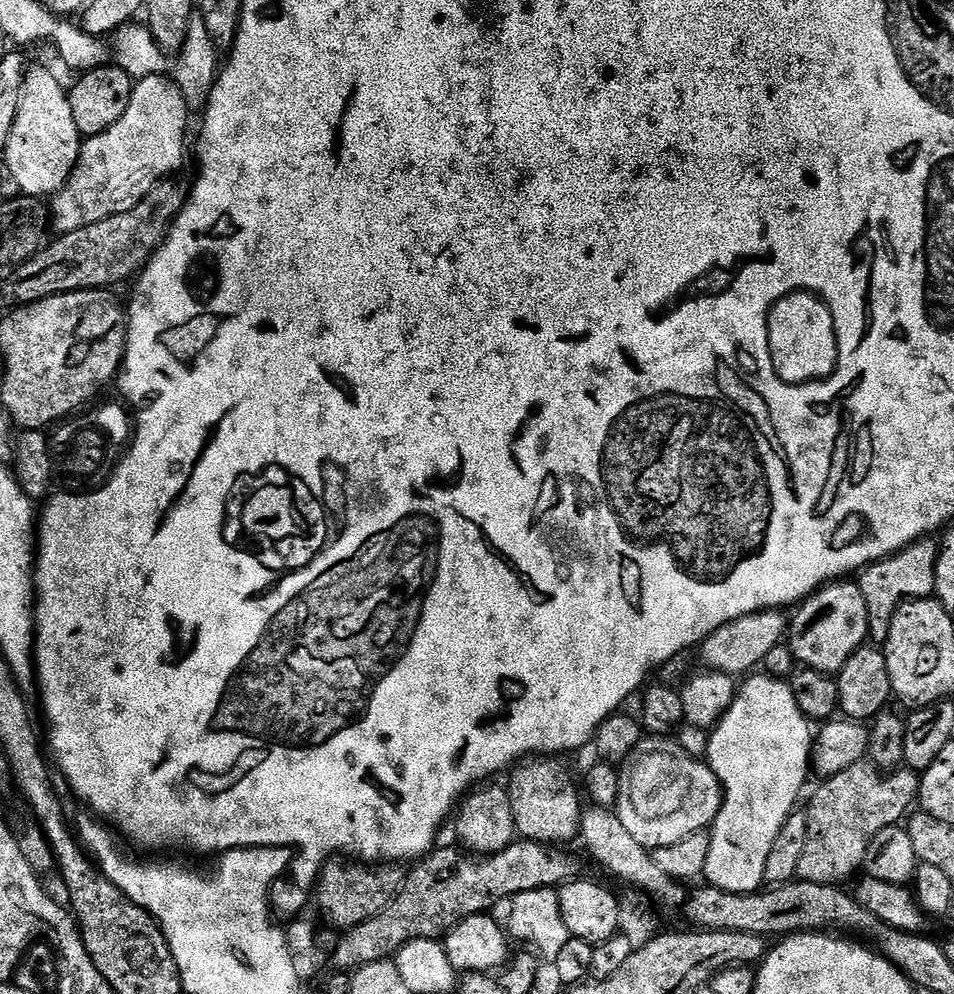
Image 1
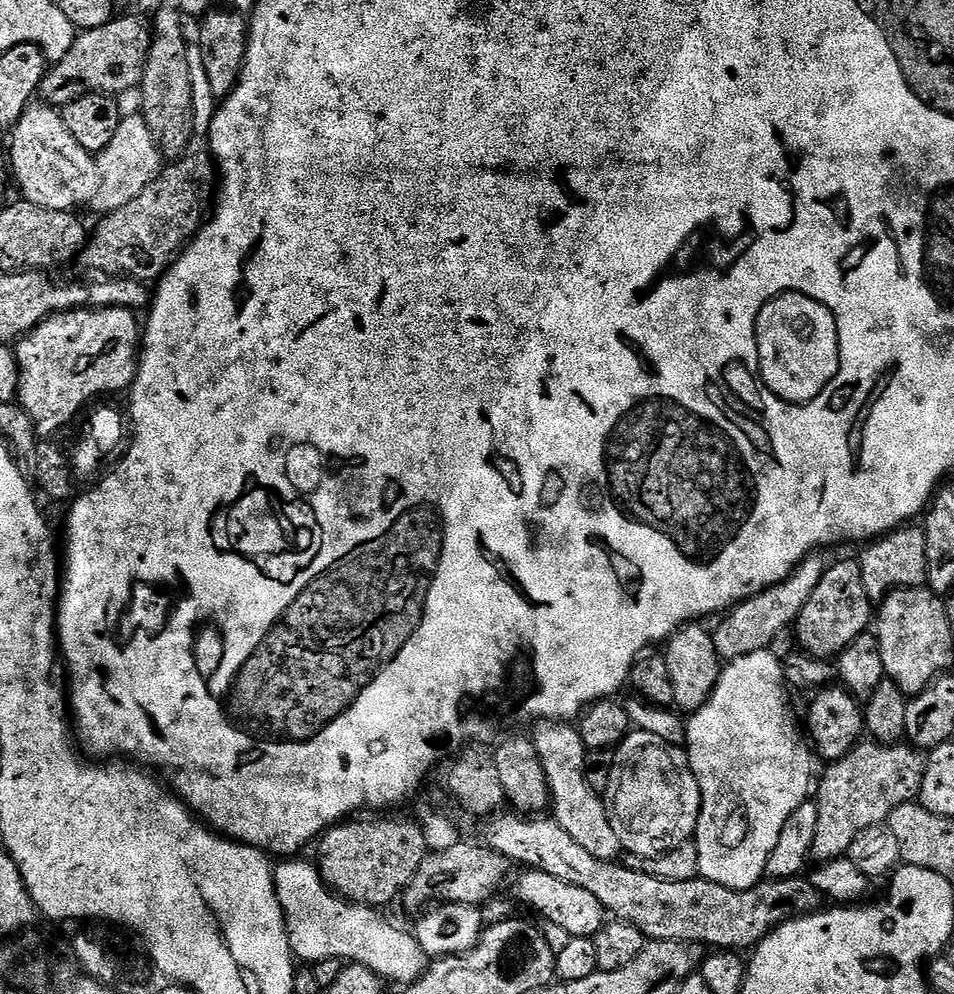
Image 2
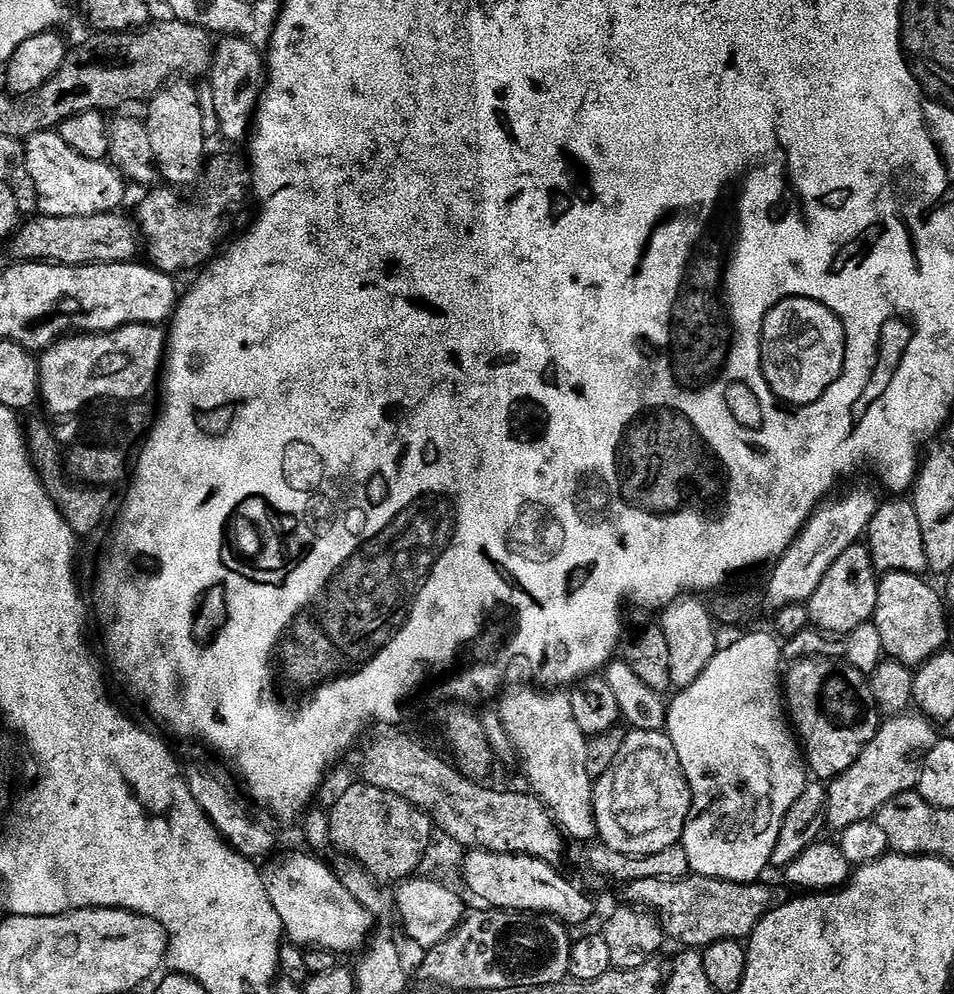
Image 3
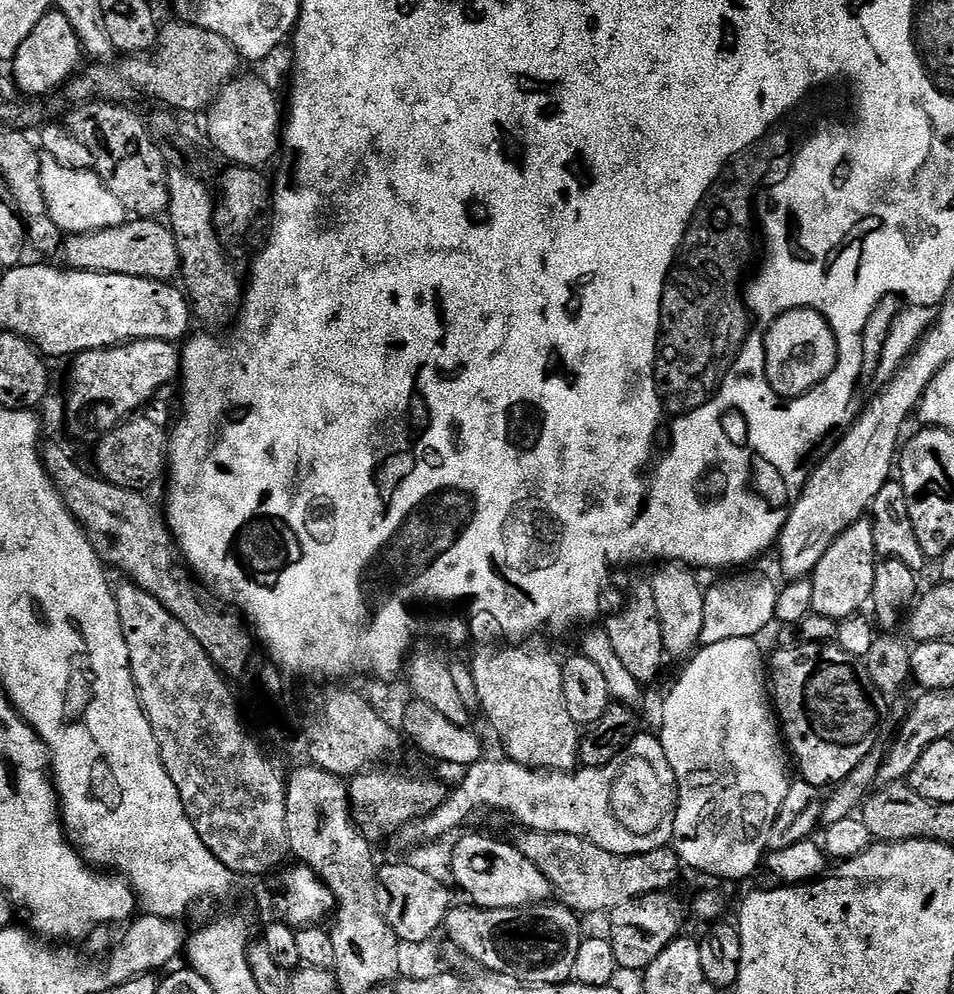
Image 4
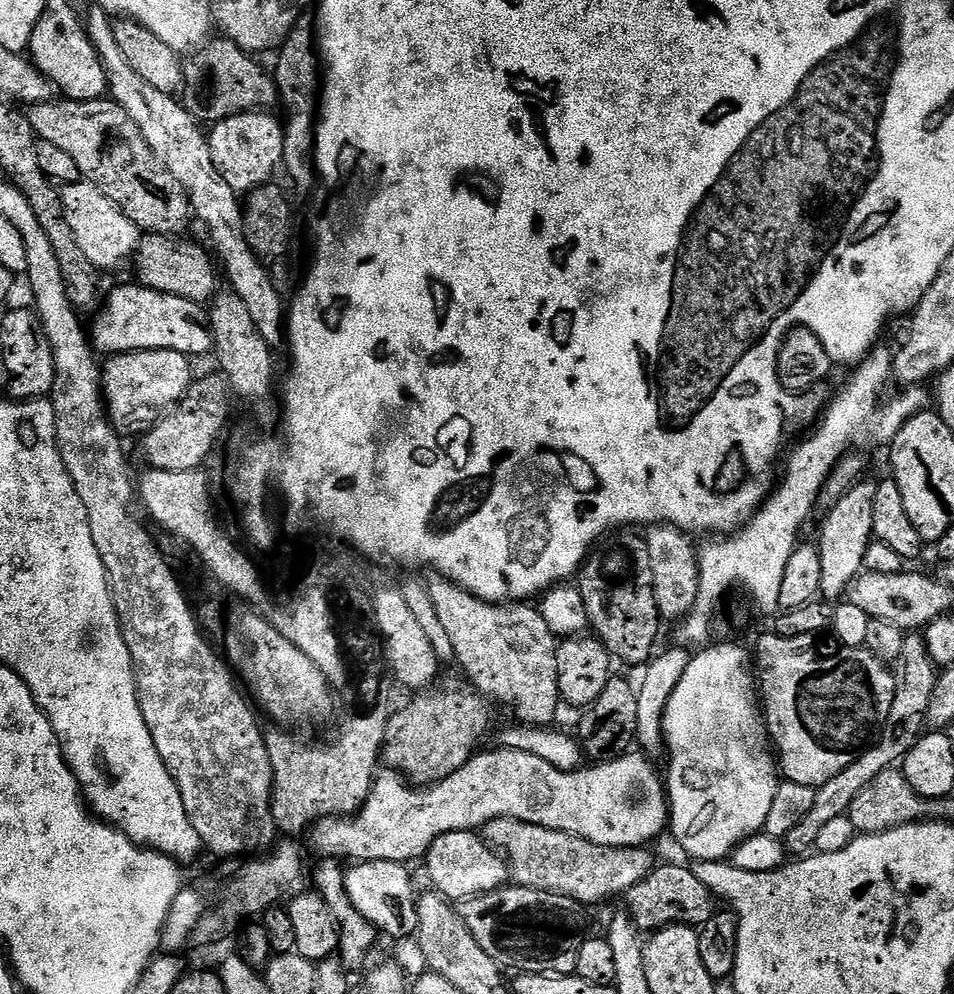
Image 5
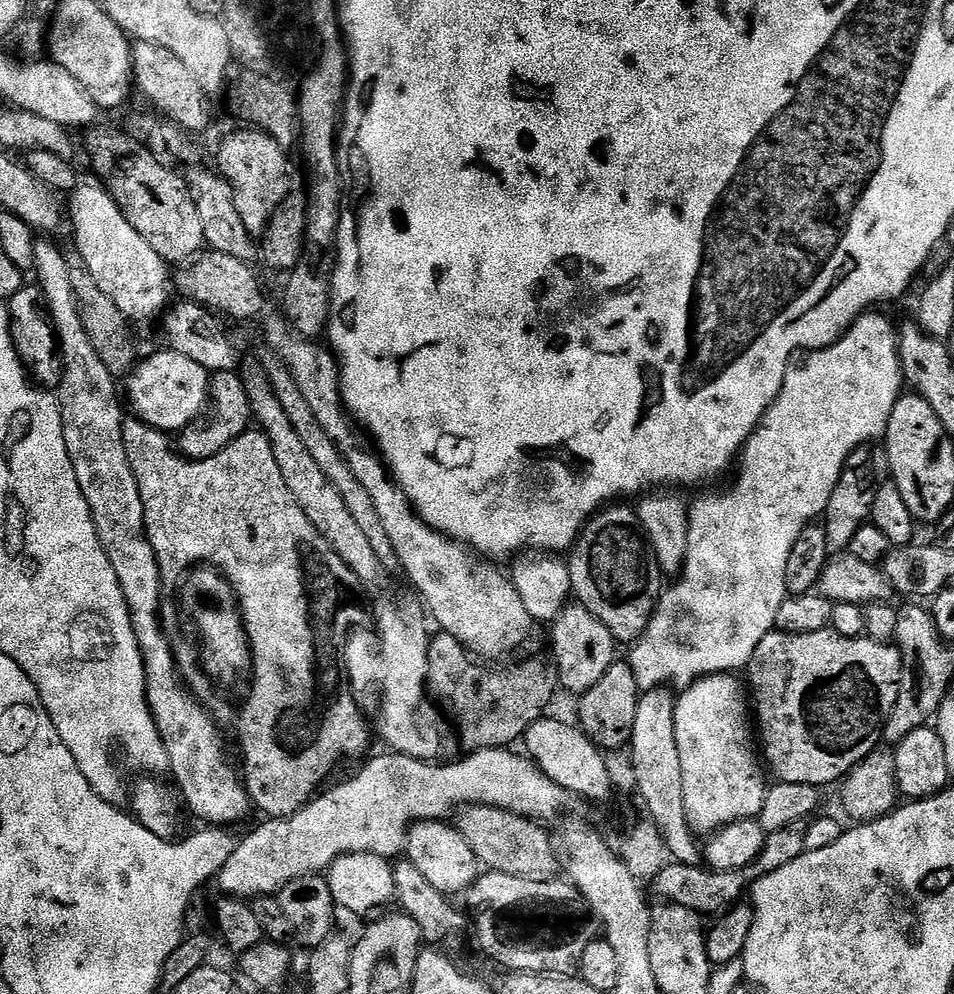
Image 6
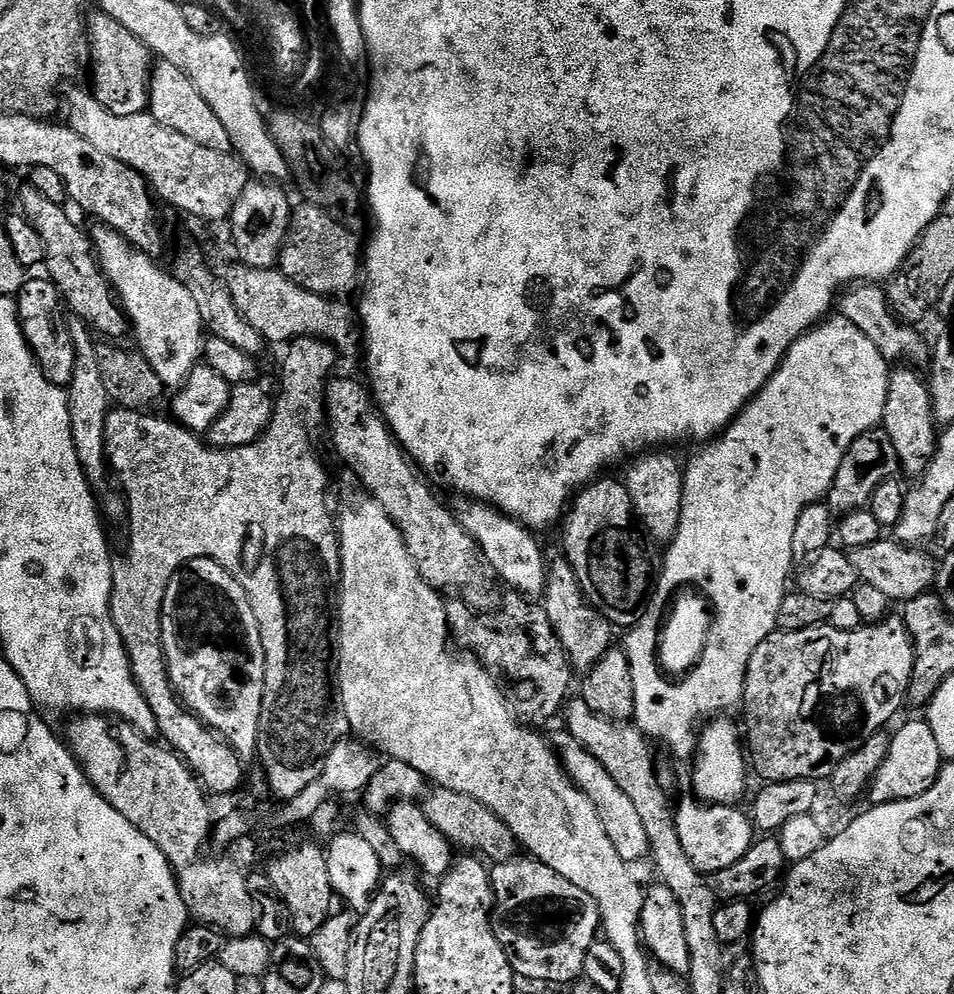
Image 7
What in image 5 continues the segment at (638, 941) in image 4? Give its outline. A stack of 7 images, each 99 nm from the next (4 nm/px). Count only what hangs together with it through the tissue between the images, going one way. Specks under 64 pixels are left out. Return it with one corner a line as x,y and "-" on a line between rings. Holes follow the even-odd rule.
661,863
642,882
638,882
628,893
627,915
631,916
636,927
645,933
659,932
671,924
703,926
718,912
718,900
712,892
688,868

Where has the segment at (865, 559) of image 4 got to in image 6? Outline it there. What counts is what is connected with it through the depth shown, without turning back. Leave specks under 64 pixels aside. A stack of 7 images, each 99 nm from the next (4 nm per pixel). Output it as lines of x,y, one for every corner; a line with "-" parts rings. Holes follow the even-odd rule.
883,443
859,444
850,454
850,458
846,458
846,466
838,478
838,486
834,486
834,494
830,494
830,502
822,517
829,549
844,550
851,545
854,534
858,534
862,525
869,523
874,510
874,498
878,498
878,490
889,483
889,480
888,451

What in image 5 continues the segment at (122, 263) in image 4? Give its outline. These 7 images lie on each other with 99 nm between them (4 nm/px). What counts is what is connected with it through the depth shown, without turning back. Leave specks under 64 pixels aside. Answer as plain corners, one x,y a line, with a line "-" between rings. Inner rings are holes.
151,234
145,235
140,241
140,247
136,249
136,255
134,257
134,265
136,264
136,277
139,280
139,283
145,288
150,290
158,290
159,292
165,292
166,294
174,294
178,298
186,298
187,300
195,300
197,302
208,302
211,301
212,297
216,295
218,291
218,285
216,285
216,272
218,276
218,264
215,259
210,255
209,249
203,248
200,244
195,244
192,240
184,240
188,238
181,238
180,236
154,236

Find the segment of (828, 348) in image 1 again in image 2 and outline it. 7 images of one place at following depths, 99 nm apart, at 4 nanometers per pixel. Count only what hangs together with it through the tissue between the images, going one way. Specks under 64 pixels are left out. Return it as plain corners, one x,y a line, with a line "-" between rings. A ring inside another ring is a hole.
785,294
762,306
756,323
756,345
760,359
760,377
762,382
778,398
785,402
785,407
810,406
824,395
825,390
834,382
840,369
840,339
834,314
826,306
819,304
813,296

